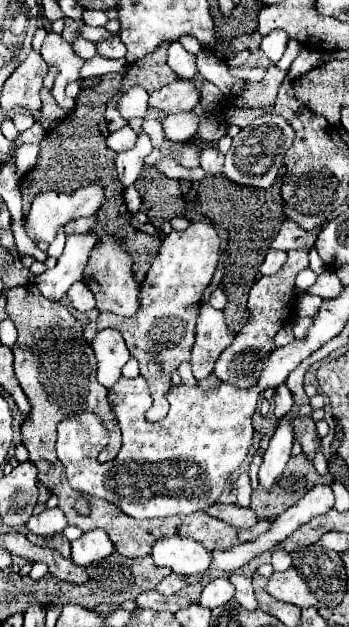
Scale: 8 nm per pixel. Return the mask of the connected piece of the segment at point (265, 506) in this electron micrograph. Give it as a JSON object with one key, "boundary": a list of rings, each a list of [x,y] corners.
{"boundary":[[[299,453],[297,457],[289,459],[287,471],[277,479],[277,485],[273,485],[271,491],[261,487],[253,489],[251,509],[255,509],[259,521],[274,520],[285,509],[295,505],[317,483],[331,484],[333,481],[331,473],[327,473],[327,476],[319,475],[313,461],[309,461],[305,453]]]}

